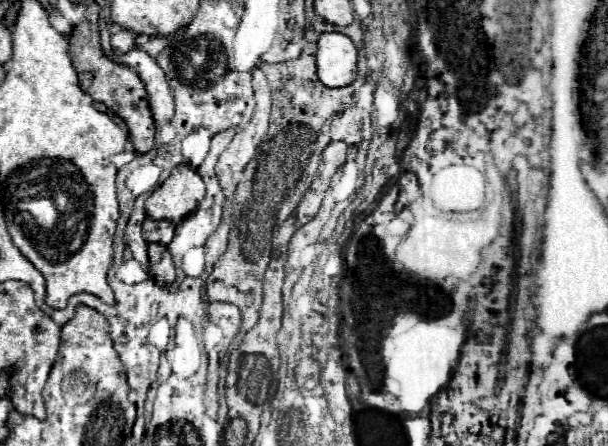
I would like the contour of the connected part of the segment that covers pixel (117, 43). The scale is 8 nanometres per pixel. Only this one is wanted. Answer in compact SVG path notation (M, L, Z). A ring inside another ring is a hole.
M121 29L119 33L115 33L111 37L111 45L113 45L113 51L117 55L127 53L131 47L135 47L135 33L133 31L127 31L127 29Z

